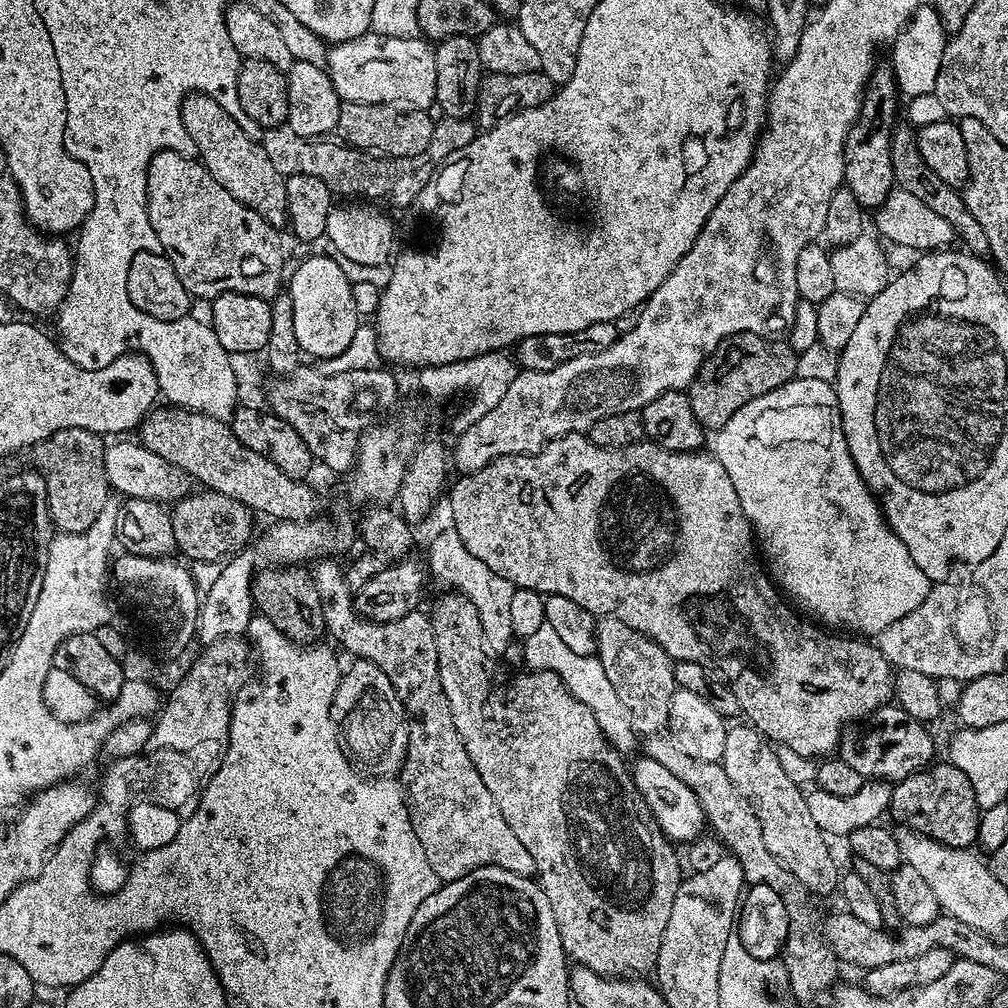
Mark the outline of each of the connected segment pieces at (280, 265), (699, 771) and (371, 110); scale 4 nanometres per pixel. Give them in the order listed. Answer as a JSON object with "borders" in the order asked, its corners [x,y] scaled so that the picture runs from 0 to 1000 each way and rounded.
{"borders":[[[[168,147],[153,153],[147,163],[145,196],[149,224],[153,224],[153,232],[157,232],[157,240],[163,253],[173,264],[173,272],[177,272],[181,284],[185,284],[190,295],[209,296],[225,290],[235,290],[252,292],[256,296],[269,299],[279,289],[280,279],[284,274],[282,246],[278,243],[279,231],[252,208],[248,208],[248,204],[236,200],[236,196],[232,196],[232,192],[228,192],[228,188],[224,188],[220,181],[213,179],[202,168],[197,158]]],[[[608,611],[592,614],[590,650],[601,673],[605,673],[605,681],[609,681],[609,688],[613,688],[617,700],[625,708],[632,731],[637,732],[638,749],[649,756],[657,756],[669,772],[681,776],[681,780],[688,784],[688,792],[692,792],[692,800],[696,800],[701,820],[710,824],[711,831],[722,840],[719,842],[734,856],[739,874],[743,878],[764,879],[764,883],[776,891],[776,899],[780,899],[782,908],[782,930],[776,941],[778,968],[786,979],[789,992],[798,998],[804,997],[830,975],[833,953],[820,934],[812,928],[805,886],[798,876],[784,867],[784,863],[780,863],[780,859],[776,859],[776,855],[772,855],[772,851],[768,851],[768,847],[764,847],[760,834],[756,832],[756,815],[752,815],[752,808],[748,808],[744,796],[732,788],[717,758],[694,758],[692,752],[685,752],[667,735],[667,728],[663,725],[665,692],[673,682],[669,673],[669,656],[657,641],[653,641],[653,637]]],[[[338,102],[332,134],[340,142],[362,152],[379,155],[411,155],[427,145],[428,133],[434,120],[430,112],[403,103],[346,103]]]]}

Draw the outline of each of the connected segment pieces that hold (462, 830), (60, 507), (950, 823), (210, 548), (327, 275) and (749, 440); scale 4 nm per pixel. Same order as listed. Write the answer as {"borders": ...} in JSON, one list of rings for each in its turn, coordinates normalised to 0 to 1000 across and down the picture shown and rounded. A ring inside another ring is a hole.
{"borders":[[[[329,554],[314,555],[309,564],[319,601],[321,621],[324,630],[330,631],[339,642],[353,643],[354,652],[374,659],[383,673],[387,673],[393,690],[401,697],[401,709],[405,711],[405,743],[395,773],[405,798],[405,811],[415,835],[419,835],[419,843],[423,843],[423,855],[427,855],[427,863],[431,863],[438,875],[453,873],[475,861],[497,861],[506,863],[512,869],[531,870],[532,860],[530,851],[526,851],[526,843],[514,835],[510,823],[506,823],[502,812],[498,812],[498,804],[494,804],[490,788],[482,784],[482,776],[478,776],[470,756],[466,756],[466,748],[462,748],[462,740],[458,740],[458,732],[454,732],[454,724],[450,724],[446,696],[442,696],[442,688],[435,673],[435,645],[428,614],[422,608],[420,611],[417,605],[378,619],[361,614],[353,607],[351,587],[344,581],[342,568],[331,557]]],[[[63,425],[35,441],[34,464],[44,473],[48,509],[61,529],[85,526],[109,498],[107,475],[103,469],[104,443],[100,434],[84,425]]],[[[926,756],[898,774],[888,775],[881,801],[893,819],[947,841],[964,841],[969,836],[973,805],[958,768],[941,756]]],[[[191,487],[170,501],[175,548],[188,552],[190,556],[221,557],[223,554],[233,552],[235,548],[243,547],[251,535],[250,505],[219,488],[197,487]]],[[[316,252],[304,255],[291,270],[289,267],[284,289],[292,304],[292,331],[303,354],[323,357],[339,351],[347,343],[359,316],[353,311],[353,294],[349,291],[352,290],[351,283],[344,278],[344,272],[333,259]]],[[[789,375],[771,383],[763,390],[740,399],[738,403],[716,425],[709,430],[710,445],[708,451],[712,458],[724,470],[724,478],[728,478],[728,486],[732,486],[732,498],[736,498],[736,506],[746,520],[749,539],[758,547],[757,559],[764,568],[765,574],[776,584],[779,592],[791,595],[807,616],[813,617],[818,624],[832,625],[837,629],[848,629],[853,633],[869,633],[879,621],[891,617],[891,613],[899,613],[903,605],[911,605],[919,593],[923,577],[915,565],[911,565],[911,558],[903,554],[903,546],[895,542],[891,530],[877,515],[877,507],[873,498],[865,491],[857,475],[851,470],[851,462],[847,462],[847,454],[843,454],[843,442],[839,442],[839,431],[835,427],[833,404],[828,384],[822,378],[812,375]]]]}

